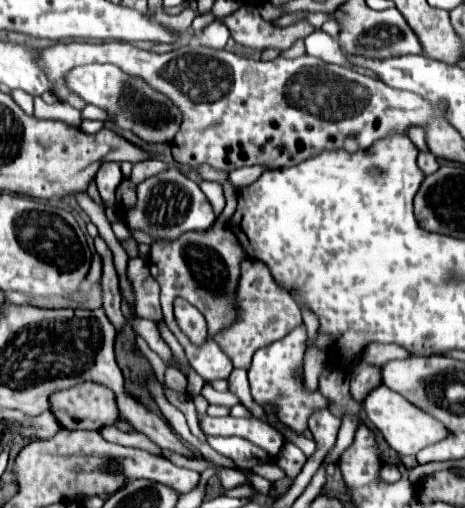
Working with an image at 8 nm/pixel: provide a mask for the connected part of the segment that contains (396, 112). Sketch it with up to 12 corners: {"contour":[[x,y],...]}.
{"contour":[[56,43],[182,113],[174,161],[222,171],[358,151],[442,107],[316,57]]}

